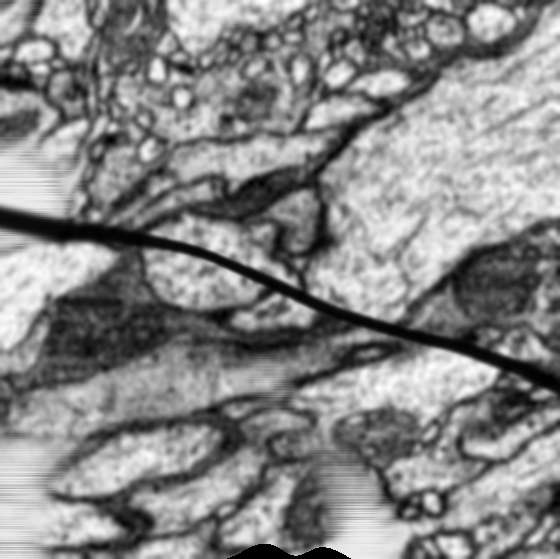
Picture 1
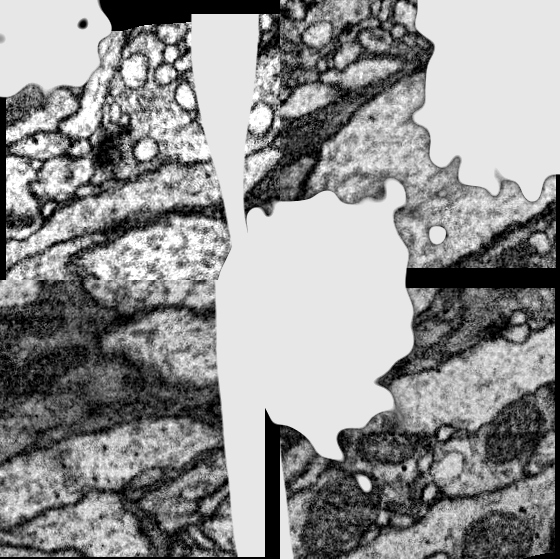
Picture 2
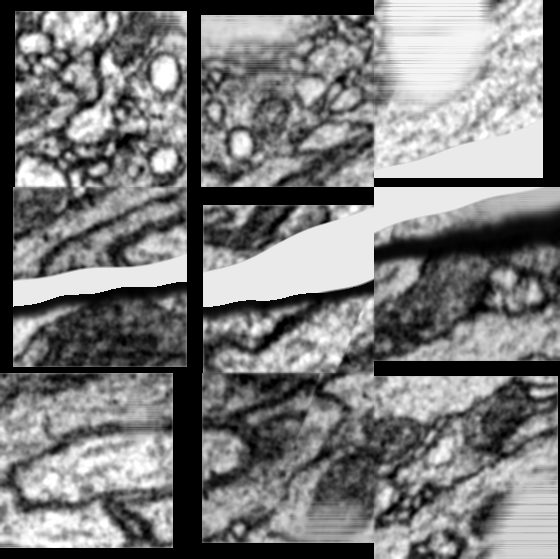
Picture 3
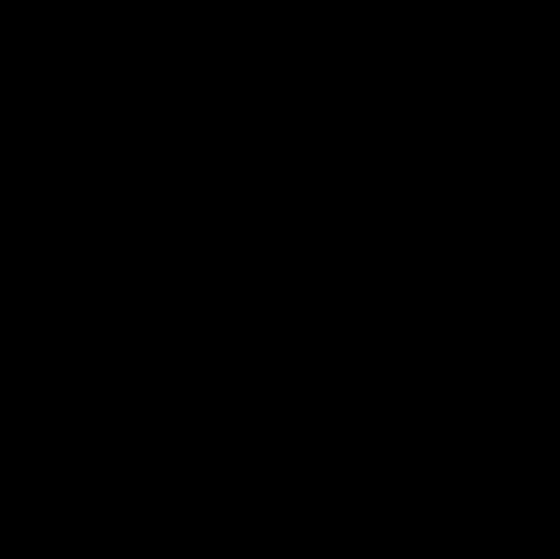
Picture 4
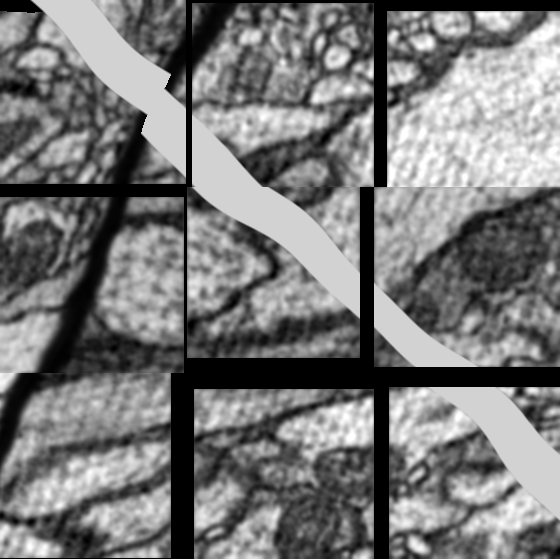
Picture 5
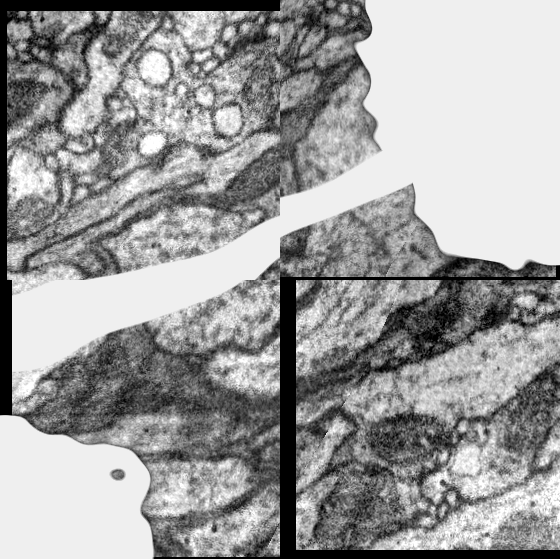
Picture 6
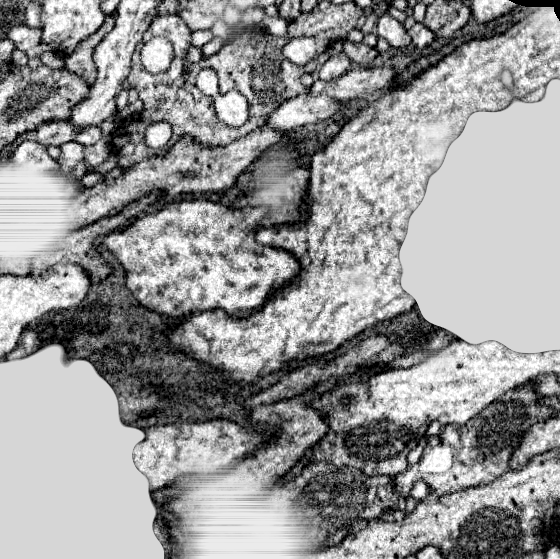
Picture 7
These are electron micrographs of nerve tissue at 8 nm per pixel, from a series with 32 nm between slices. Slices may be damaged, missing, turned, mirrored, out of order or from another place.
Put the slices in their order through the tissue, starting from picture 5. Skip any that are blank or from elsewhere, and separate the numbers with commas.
5, 1, 3, 6, 7, 2

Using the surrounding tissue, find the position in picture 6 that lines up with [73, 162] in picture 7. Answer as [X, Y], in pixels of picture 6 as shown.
[68, 170]

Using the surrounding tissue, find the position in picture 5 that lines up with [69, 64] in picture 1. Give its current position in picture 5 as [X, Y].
[75, 71]

